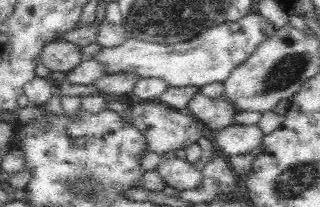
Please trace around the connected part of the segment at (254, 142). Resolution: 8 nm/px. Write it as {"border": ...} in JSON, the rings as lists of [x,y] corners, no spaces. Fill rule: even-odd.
{"border":[[[226,125],[214,131],[214,143],[222,156],[245,155],[259,150],[263,139],[260,128],[256,125]]]}

